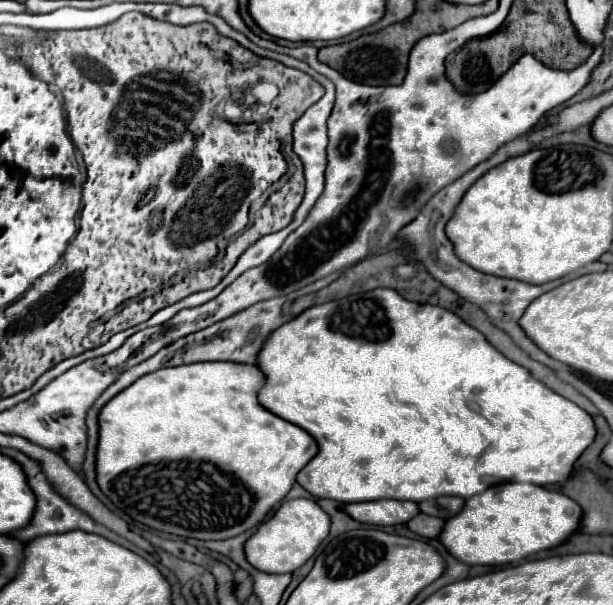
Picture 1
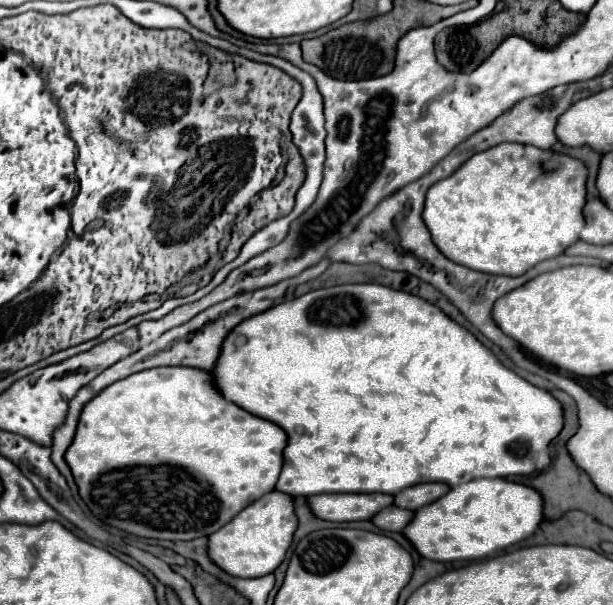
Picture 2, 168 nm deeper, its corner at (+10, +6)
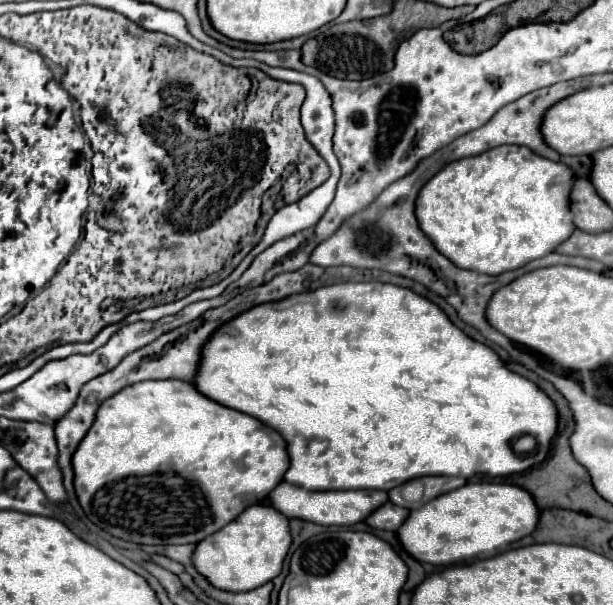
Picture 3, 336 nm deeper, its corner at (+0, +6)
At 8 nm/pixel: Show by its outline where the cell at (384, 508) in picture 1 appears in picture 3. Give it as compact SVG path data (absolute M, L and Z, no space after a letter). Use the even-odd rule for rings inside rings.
M280 482L270 492L270 504L288 518L302 518L322 526L348 526L366 520L376 508L388 502L388 492L382 490L336 490L336 492L310 492L288 482Z

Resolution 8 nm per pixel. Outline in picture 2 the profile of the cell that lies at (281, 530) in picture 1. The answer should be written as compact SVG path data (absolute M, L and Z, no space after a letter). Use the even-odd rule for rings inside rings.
M270 492L252 502L244 512L238 512L218 532L208 536L208 558L222 572L238 578L260 578L272 574L284 560L286 550L292 544L294 530L298 526L292 498L284 492Z

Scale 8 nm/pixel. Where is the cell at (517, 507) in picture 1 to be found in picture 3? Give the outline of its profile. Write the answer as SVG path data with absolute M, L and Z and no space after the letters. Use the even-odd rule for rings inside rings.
M490 482L464 484L462 488L442 494L412 510L410 518L398 530L398 538L404 550L418 562L450 566L478 558L532 534L538 524L538 516L540 510L534 498L520 486Z

